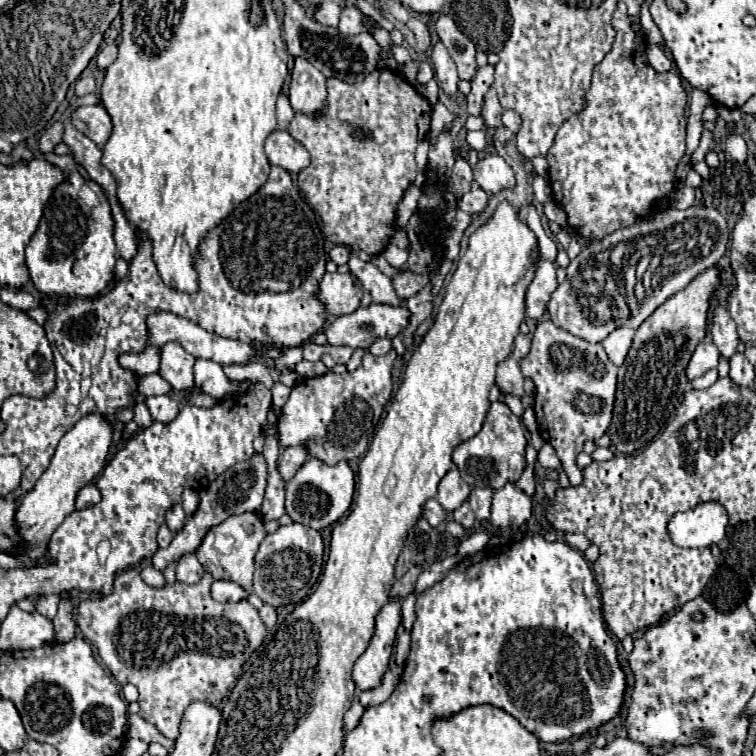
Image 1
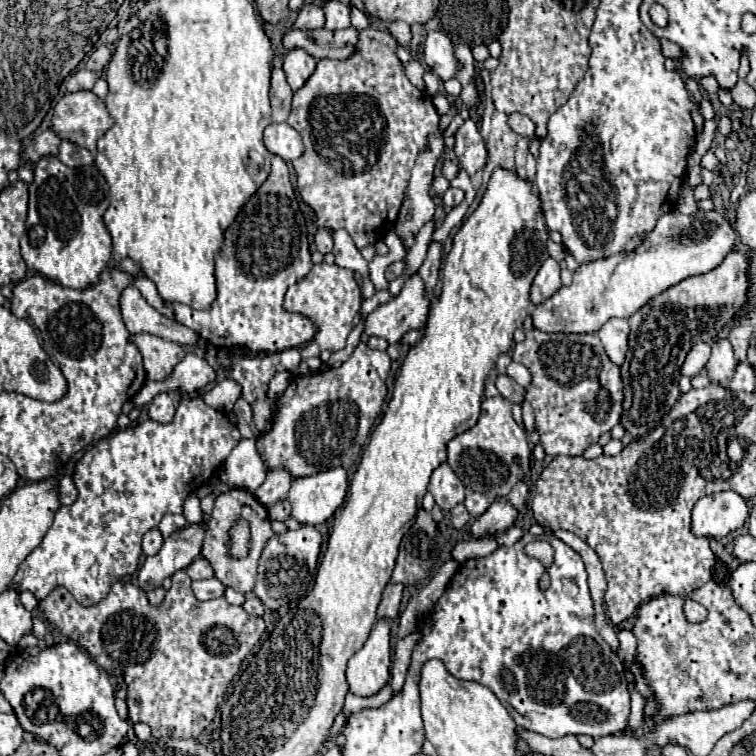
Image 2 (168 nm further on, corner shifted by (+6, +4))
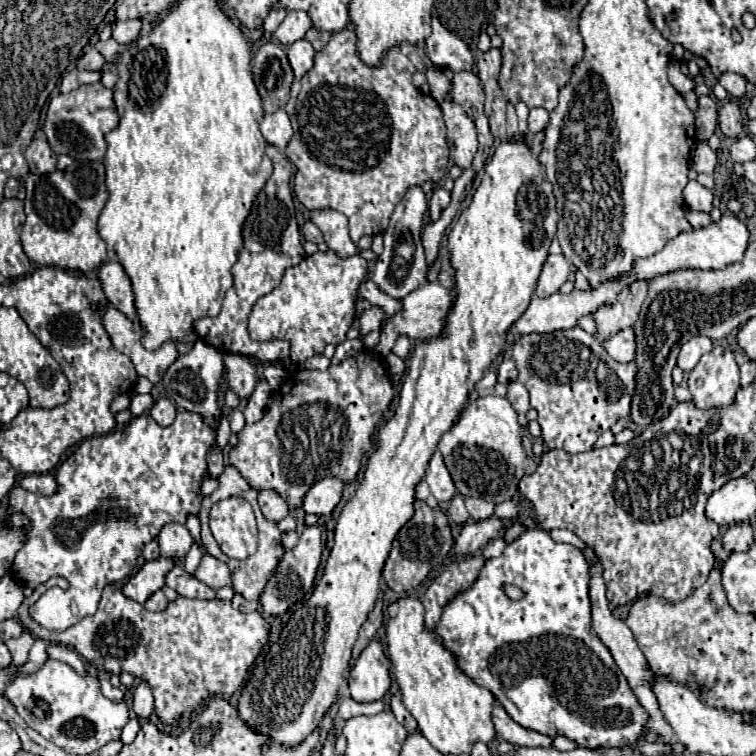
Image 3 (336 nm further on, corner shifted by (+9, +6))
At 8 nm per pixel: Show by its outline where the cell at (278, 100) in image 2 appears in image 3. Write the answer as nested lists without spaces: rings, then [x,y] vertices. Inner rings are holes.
[[[265,44],[253,58],[255,86],[261,94],[267,114],[285,108],[289,100],[289,88],[293,82],[293,70],[287,54],[279,44]]]

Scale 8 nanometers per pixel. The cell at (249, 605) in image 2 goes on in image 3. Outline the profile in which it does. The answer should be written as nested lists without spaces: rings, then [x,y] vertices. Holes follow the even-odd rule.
[[[235,594],[231,602],[233,602],[233,608],[239,610],[239,612],[255,612],[255,610],[259,610],[259,600],[243,600],[243,596],[239,596],[239,594]]]

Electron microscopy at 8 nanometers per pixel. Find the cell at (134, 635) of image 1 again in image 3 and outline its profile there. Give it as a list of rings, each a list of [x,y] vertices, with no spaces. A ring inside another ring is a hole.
[[[49,578],[23,600],[19,606],[19,620],[23,626],[37,638],[65,644],[79,652],[89,664],[99,666],[99,670],[129,672],[137,680],[145,680],[155,696],[155,714],[165,726],[181,726],[203,704],[203,700],[231,696],[239,690],[247,680],[251,664],[269,638],[269,624],[259,612],[237,612],[227,600],[191,600],[179,596],[169,602],[165,610],[147,612],[139,602],[123,596],[115,586],[103,590],[99,612],[85,616],[65,632],[51,632],[35,624],[35,620],[27,616],[27,608],[53,586],[61,586],[61,578]]]

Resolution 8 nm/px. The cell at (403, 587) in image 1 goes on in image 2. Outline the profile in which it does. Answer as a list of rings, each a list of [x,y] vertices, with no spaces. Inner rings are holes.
[[[388,584],[384,594],[382,594],[382,602],[378,606],[378,620],[386,618],[386,620],[392,620],[398,616],[398,610],[400,610],[400,600],[402,600],[402,590],[404,586],[402,584]]]

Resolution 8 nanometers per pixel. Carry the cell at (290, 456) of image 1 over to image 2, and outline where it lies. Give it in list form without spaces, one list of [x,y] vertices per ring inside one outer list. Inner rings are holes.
[[[272,470],[266,476],[264,484],[254,492],[254,496],[258,498],[258,502],[262,506],[270,508],[278,500],[284,500],[288,496],[290,484],[292,484],[292,478],[290,478],[290,474],[286,474],[286,470]]]

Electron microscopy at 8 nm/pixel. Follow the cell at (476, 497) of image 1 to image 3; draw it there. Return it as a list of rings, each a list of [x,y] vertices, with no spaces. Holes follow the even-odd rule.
[[[467,496],[465,498],[465,504],[467,504],[467,510],[469,510],[469,516],[473,520],[485,520],[489,516],[493,516],[493,508],[495,504],[483,500],[483,498],[473,498],[473,496]]]

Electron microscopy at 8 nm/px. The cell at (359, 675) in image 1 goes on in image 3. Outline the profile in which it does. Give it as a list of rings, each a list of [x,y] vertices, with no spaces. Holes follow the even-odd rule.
[[[373,638],[349,672],[349,692],[357,702],[373,702],[383,698],[389,686],[389,660],[383,652],[383,644]]]

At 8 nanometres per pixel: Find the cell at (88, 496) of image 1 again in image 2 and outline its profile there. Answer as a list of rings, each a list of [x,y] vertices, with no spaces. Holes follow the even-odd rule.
[[[68,474],[58,478],[58,496],[60,496],[60,504],[64,506],[70,506],[78,498],[78,492],[74,490],[74,482]]]

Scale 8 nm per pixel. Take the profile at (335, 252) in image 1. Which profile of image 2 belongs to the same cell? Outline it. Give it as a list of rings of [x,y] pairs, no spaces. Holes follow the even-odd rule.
[[[318,230],[314,234],[314,246],[318,252],[322,254],[328,254],[332,252],[332,246],[334,246],[334,240],[332,240],[332,234],[328,230]]]

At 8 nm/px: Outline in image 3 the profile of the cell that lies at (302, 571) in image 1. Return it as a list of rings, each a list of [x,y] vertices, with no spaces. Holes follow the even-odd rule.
[[[307,526],[301,532],[295,548],[285,548],[275,572],[271,574],[271,580],[263,588],[263,596],[259,598],[265,614],[271,614],[271,616],[283,614],[289,606],[293,606],[297,600],[301,600],[313,588],[315,574],[317,574],[317,568],[321,562],[321,550],[323,550],[321,532],[317,526]]]

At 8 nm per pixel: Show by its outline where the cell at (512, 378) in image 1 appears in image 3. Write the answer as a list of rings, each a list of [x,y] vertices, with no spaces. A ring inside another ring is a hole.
[[[511,382],[507,388],[507,400],[517,412],[527,412],[529,410],[529,392],[521,382]]]

